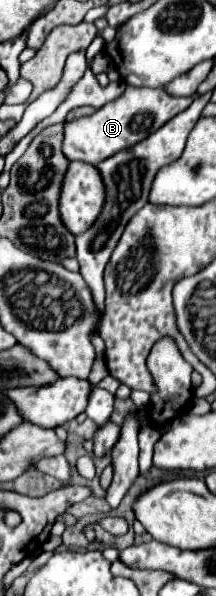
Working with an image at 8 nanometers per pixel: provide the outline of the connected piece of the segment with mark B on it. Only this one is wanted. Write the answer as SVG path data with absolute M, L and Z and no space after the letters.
M128 86L122 96L116 100L104 104L94 114L76 118L72 122L64 124L64 140L62 140L62 152L68 160L80 160L88 164L98 164L116 152L130 148L138 144L140 140L154 134L158 128L162 128L170 118L184 112L194 98L176 98L170 96L164 88L134 88Z

